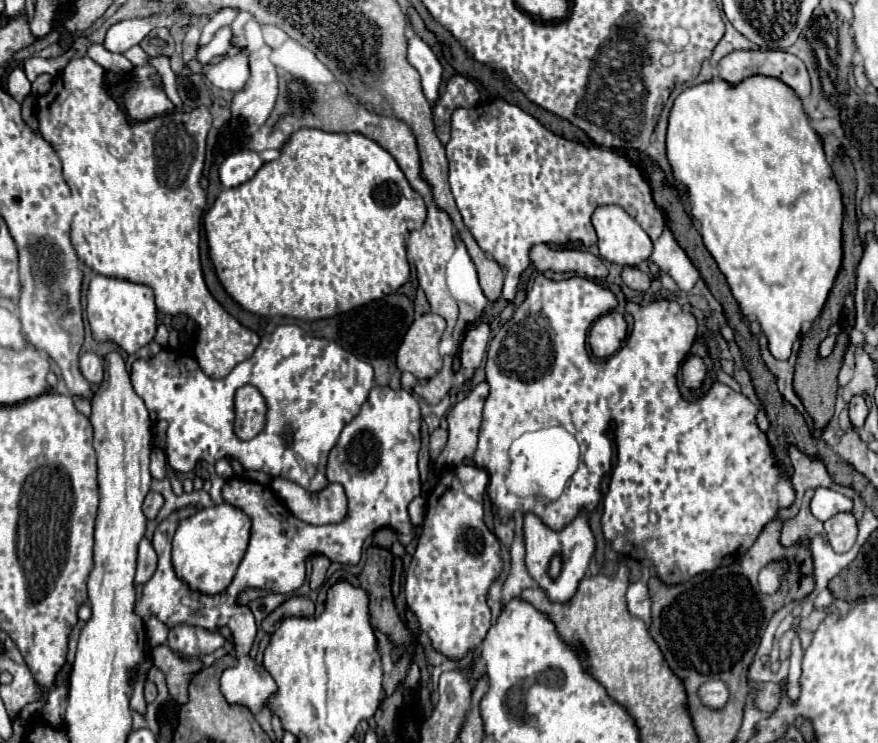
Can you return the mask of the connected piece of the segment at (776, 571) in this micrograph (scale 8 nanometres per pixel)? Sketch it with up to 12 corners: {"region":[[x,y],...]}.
{"region":[[771,562],[759,574],[759,588],[773,594],[779,588],[785,562]]}

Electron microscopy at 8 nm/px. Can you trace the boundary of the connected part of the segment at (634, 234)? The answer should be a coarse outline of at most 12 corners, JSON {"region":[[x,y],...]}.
{"region":[[599,206],[593,226],[607,262],[639,266],[651,238],[621,206]]}

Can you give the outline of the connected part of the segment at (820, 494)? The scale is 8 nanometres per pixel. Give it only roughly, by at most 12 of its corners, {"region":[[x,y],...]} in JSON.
{"region":[[817,488],[811,514],[825,522],[839,512],[849,512],[847,496]]}

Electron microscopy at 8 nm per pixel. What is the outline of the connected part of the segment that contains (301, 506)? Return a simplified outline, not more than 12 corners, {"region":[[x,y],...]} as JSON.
{"region":[[291,480],[271,488],[307,524],[335,524],[347,514],[341,484],[309,494]]}

